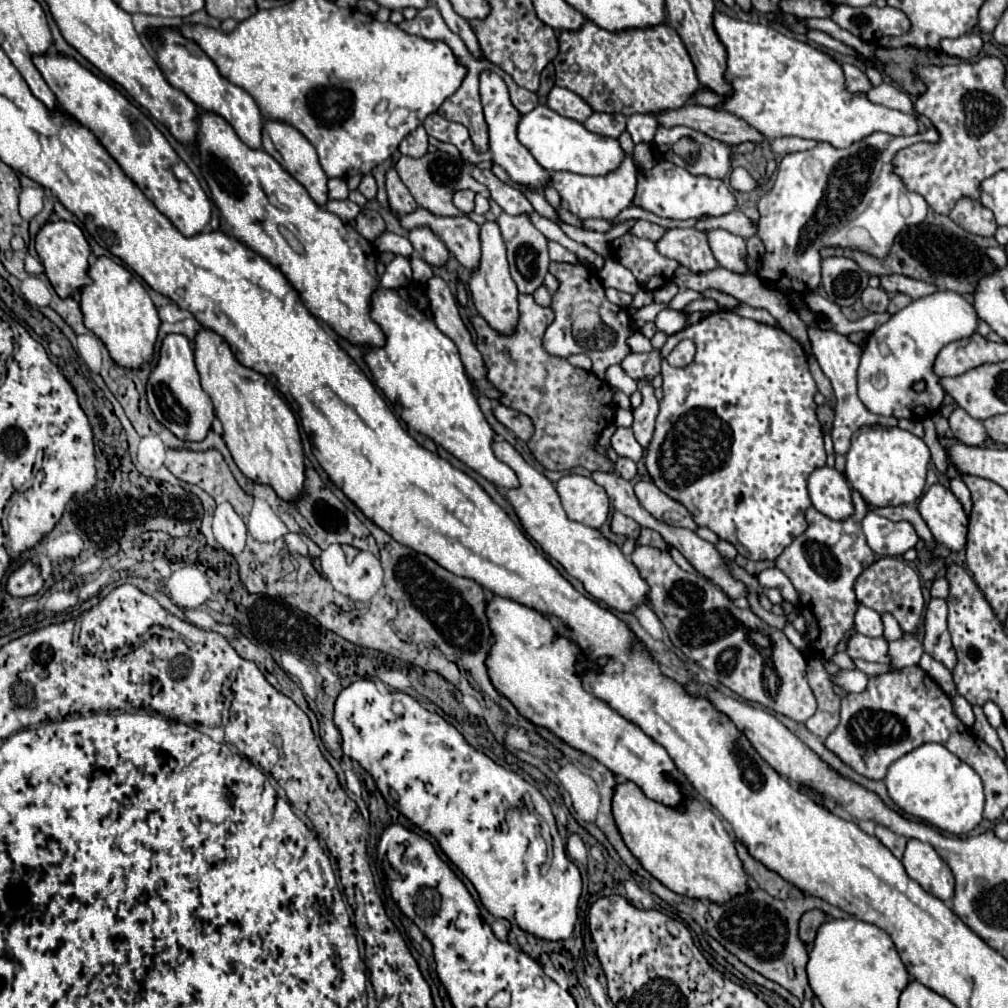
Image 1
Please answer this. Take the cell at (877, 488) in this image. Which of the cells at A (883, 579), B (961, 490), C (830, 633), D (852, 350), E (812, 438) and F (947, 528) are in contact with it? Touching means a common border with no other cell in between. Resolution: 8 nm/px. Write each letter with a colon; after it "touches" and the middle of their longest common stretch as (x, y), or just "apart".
A: apart
B: apart
C: touches (860, 494)
D: touches (857, 430)
E: apart
F: touches (919, 497)

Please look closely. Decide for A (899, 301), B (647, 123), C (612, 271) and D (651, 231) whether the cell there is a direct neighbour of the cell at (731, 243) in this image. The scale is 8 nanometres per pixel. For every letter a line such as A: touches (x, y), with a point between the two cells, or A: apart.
A: apart
B: apart
C: apart
D: apart

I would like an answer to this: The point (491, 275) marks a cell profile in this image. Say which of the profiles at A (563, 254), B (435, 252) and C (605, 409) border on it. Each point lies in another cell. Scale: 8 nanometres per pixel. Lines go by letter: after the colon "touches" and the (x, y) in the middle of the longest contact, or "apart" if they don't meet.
A: apart
B: apart
C: touches (498, 330)

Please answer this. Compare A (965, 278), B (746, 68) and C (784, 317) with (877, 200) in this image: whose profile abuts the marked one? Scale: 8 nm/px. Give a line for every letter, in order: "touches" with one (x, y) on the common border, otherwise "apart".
A: touches (832, 246)
B: touches (867, 136)
C: touches (770, 285)

